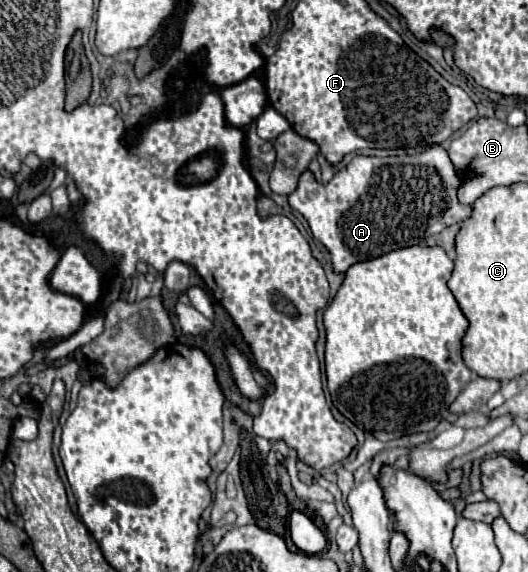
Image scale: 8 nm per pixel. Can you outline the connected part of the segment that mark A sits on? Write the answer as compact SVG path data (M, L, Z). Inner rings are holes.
M433 145L419 155L357 155L327 185L317 183L313 173L305 171L295 193L289 195L289 205L307 219L313 235L325 243L333 271L345 273L355 263L381 257L395 249L423 245L427 237L469 219L473 205L461 205L457 189L473 177L473 169L457 173L441 145Z

